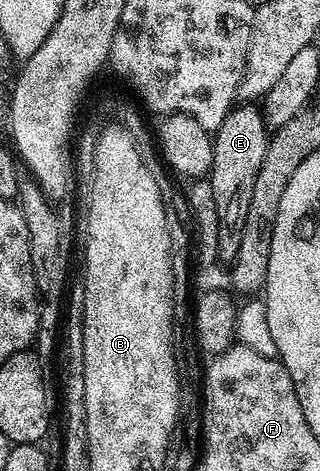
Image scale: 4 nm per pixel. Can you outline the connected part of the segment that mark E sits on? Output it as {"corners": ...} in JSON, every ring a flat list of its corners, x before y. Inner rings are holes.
{"corners":[[252,104,237,105,214,131,210,181,214,188,214,204,218,204,218,255,225,258,225,263,236,260,242,228,246,225,246,212,254,193,254,180,262,168,262,156,266,156,269,137,263,113]]}

